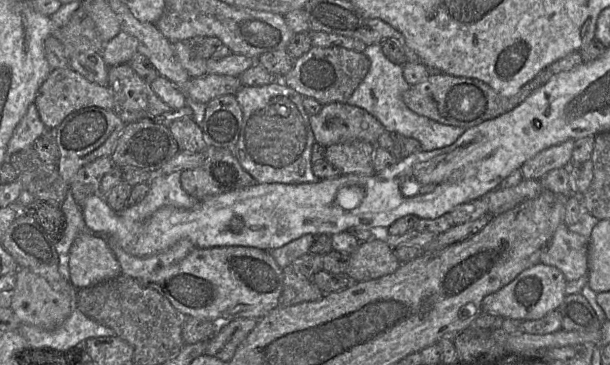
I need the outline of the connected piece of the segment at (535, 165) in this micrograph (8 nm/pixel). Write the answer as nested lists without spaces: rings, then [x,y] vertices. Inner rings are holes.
[[[569,139],[546,148],[527,160],[521,167],[523,179],[539,180],[552,169],[568,167],[572,162],[574,142]]]

